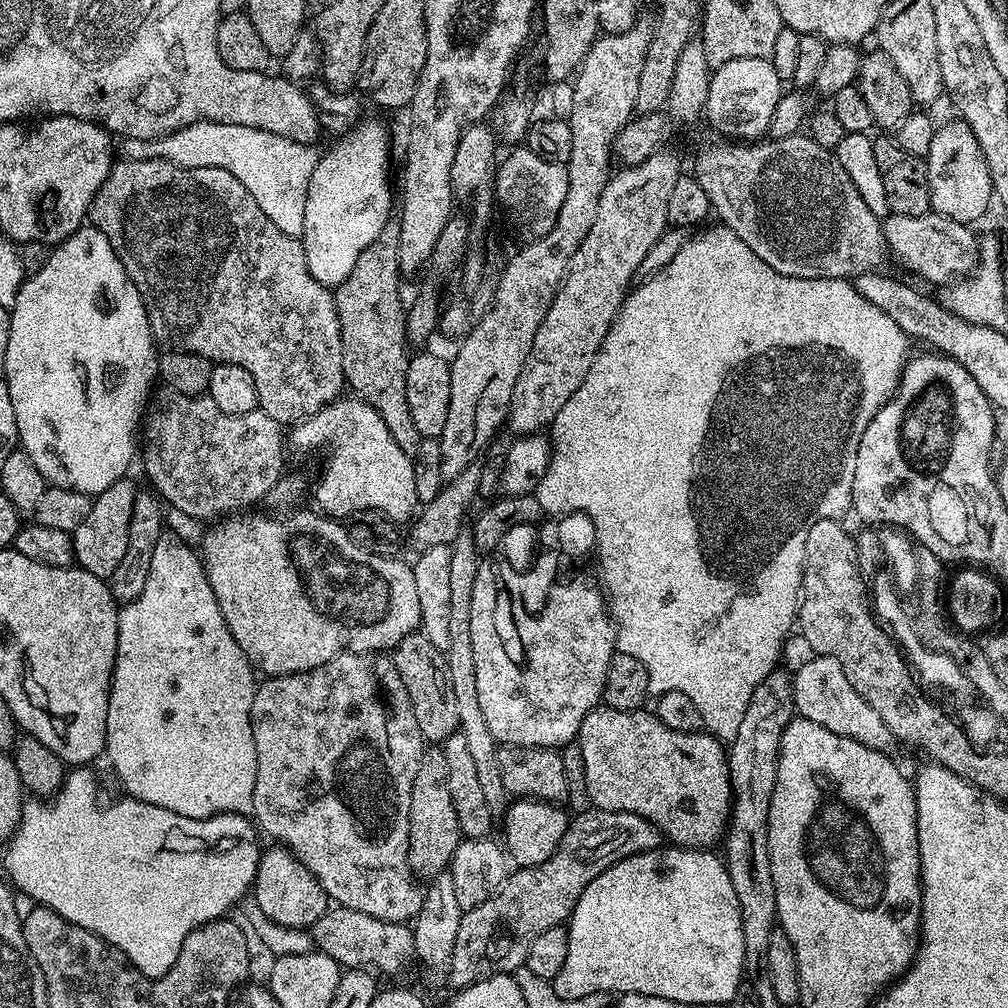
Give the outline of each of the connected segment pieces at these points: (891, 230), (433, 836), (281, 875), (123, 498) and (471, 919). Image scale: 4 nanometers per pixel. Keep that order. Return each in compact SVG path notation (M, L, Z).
M929 210L926 214L888 214L883 217L884 242L891 259L901 260L932 284L951 285L979 263L979 237L969 225Z
M425 747L418 762L418 774L414 774L414 790L410 790L410 838L408 839L408 861L413 877L424 882L432 882L436 876L449 867L461 842L458 814L454 812L454 798L450 798L450 766L446 762L443 747Z
M275 847L269 852L267 849L260 857L260 865L256 871L254 895L267 918L284 927L311 929L312 925L317 924L320 917L328 911L329 898L314 878L314 874L310 874L310 870L306 870L306 866L302 866L300 860L296 859L287 848Z
M131 479L119 480L112 486L97 495L93 501L85 521L78 526L72 535L72 551L75 563L86 569L88 573L106 580L109 579L122 557L126 554L127 539L129 537L130 520L134 512L134 498L137 487L130 482Z
M591 810L573 815L558 850L546 862L533 868L517 867L490 899L463 913L447 983L459 990L488 976L512 974L525 967L538 934L561 927L582 898L582 890L598 874L628 856L654 852L661 844L661 832L638 814Z

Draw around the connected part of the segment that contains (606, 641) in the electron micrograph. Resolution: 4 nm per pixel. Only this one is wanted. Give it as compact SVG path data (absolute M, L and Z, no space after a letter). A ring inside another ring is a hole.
M488 558L486 566L478 566L478 578L474 578L474 590L470 594L470 643L474 646L474 674L478 677L478 703L482 706L482 714L486 717L486 726L490 726L490 734L494 734L497 745L507 746L534 746L535 748L554 748L560 750L565 744L575 741L580 735L580 727L590 714L593 708L601 703L604 695L604 683L606 682L606 670L610 666L612 653L617 651L616 629L613 617L606 607L606 596L596 584L589 582L586 586L580 586L582 590L582 602L552 602L552 604L534 604L534 614L518 614L518 622L514 624L516 618L504 618L504 616L494 616L496 614L496 604L494 604L494 576L492 570L488 568Z

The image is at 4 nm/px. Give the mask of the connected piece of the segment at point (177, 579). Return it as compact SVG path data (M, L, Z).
M161 530L158 543L150 554L150 574L146 574L146 586L142 586L142 594L138 598L127 601L119 609L118 650L116 665L112 671L112 685L108 695L106 710L106 757L112 763L118 779L124 783L123 791L135 800L150 802L154 806L162 806L162 810L170 810L174 814L182 814L186 818L206 818L217 816L219 812L235 812L238 816L252 816L254 806L254 778L258 774L258 758L252 733L250 710L254 702L254 694L258 687L257 673L252 663L246 658L244 651L234 642L234 634L226 626L226 618L222 618L222 610L218 606L218 598L214 598L214 590L210 586L208 576L197 549L191 543L183 541L178 534L169 530Z

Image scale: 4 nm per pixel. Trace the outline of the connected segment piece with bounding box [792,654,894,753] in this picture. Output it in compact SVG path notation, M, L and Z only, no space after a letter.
M817 654L813 660L806 662L802 670L792 676L792 697L796 703L796 712L805 716L810 722L818 722L818 726L826 726L830 734L842 734L846 738L854 738L854 742L862 742L862 746L870 746L870 750L887 753L888 747L894 744L890 726L878 718L878 713L854 686L850 686L850 678L842 670L842 662L833 656Z

